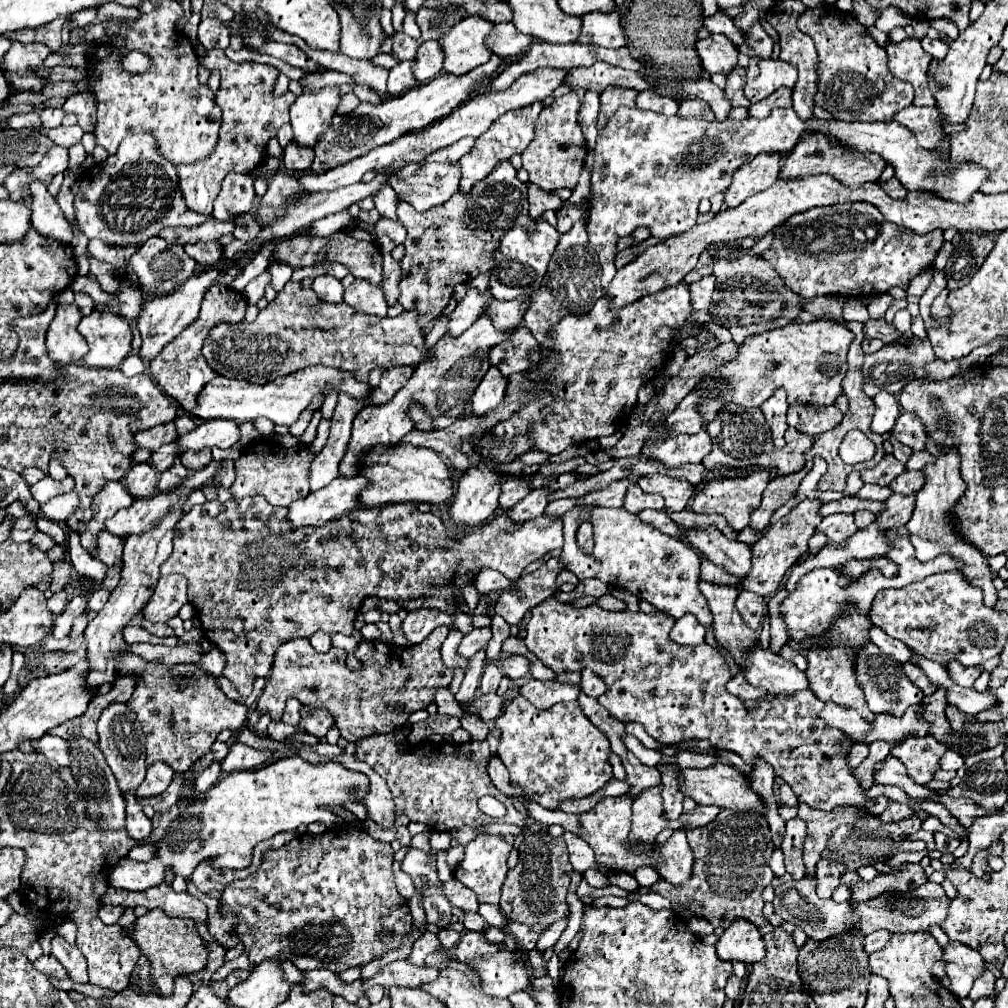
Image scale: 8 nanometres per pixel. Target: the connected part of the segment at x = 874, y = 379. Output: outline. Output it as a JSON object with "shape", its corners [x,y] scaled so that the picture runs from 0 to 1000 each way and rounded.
{"shape":[[[921,338],[921,344],[917,340],[907,340],[905,344],[899,344],[897,340],[885,340],[885,342],[877,342],[873,348],[859,352],[857,356],[857,364],[855,364],[855,386],[859,392],[867,394],[873,388],[881,388],[885,392],[893,390],[893,386],[903,378],[903,376],[913,376],[917,372],[915,364],[919,358],[927,356],[927,348],[925,342]]]}

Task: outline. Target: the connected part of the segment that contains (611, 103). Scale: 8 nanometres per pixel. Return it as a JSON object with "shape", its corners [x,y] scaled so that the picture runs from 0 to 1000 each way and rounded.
{"shape":[[[603,86],[601,90],[595,92],[595,114],[593,114],[593,122],[591,122],[591,128],[595,130],[605,114],[609,114],[609,110],[617,104],[621,106],[629,106],[629,98],[631,98],[633,90],[629,88],[619,88],[619,86]]]}

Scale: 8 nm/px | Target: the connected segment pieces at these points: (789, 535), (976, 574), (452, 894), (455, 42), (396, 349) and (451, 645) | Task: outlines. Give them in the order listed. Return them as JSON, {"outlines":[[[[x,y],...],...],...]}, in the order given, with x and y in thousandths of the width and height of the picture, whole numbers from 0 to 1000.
{"outlines":[[[[796,497],[780,513],[768,519],[752,539],[746,541],[746,564],[736,574],[736,582],[740,586],[748,586],[756,592],[772,586],[780,566],[802,547],[802,535],[815,517],[812,505],[813,505],[813,497]]],[[[923,434],[919,436],[919,445],[925,449],[927,457],[921,459],[915,465],[915,471],[919,471],[919,479],[917,479],[915,487],[909,489],[909,505],[907,505],[905,513],[903,513],[903,517],[899,519],[899,525],[903,527],[903,537],[905,537],[907,545],[909,545],[909,553],[913,557],[921,557],[921,555],[927,555],[929,551],[933,551],[935,547],[940,547],[942,551],[952,553],[956,557],[954,568],[958,570],[958,574],[964,580],[974,582],[976,598],[980,602],[986,602],[986,598],[990,596],[990,586],[984,580],[984,566],[982,566],[982,561],[980,561],[978,553],[968,543],[956,539],[948,531],[948,527],[942,523],[942,517],[944,517],[942,515],[942,507],[948,501],[948,497],[952,495],[952,491],[958,487],[958,479],[952,473],[952,451],[950,451],[950,445],[948,443],[929,441],[927,436],[923,436]]],[[[446,872],[440,876],[440,888],[446,892],[450,900],[456,900],[458,904],[474,904],[472,888],[460,876],[454,876],[454,872]]],[[[472,15],[450,25],[440,37],[437,37],[442,55],[440,68],[450,74],[460,74],[482,63],[488,55],[482,47],[482,35],[486,35],[488,29],[490,23],[482,23],[482,19],[474,19]]],[[[284,281],[250,320],[214,322],[200,344],[200,352],[218,372],[252,376],[254,380],[262,380],[262,370],[286,372],[306,362],[335,364],[347,368],[355,378],[363,378],[371,364],[387,364],[387,360],[415,362],[431,354],[429,346],[423,344],[413,311],[401,309],[395,314],[375,316],[353,311],[343,301],[319,301],[308,285],[302,287],[298,281]]],[[[446,624],[446,630],[438,640],[438,656],[446,664],[458,664],[462,668],[466,664],[466,654],[454,650],[454,638],[458,636],[458,632],[460,628],[456,624]]]]}

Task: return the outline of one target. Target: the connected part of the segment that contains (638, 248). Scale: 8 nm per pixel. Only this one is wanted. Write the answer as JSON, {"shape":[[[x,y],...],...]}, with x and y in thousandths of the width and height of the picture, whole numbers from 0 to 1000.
{"shape":[[[645,235],[645,237],[641,237],[639,241],[633,241],[633,243],[629,243],[629,245],[623,245],[623,247],[619,247],[619,249],[615,249],[613,253],[611,253],[611,265],[615,267],[615,265],[619,265],[621,261],[625,261],[625,259],[629,259],[637,249],[641,249],[645,243],[651,243],[651,241],[655,241],[655,237],[649,237],[649,235]]]}

